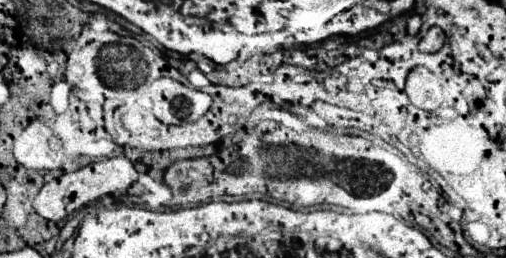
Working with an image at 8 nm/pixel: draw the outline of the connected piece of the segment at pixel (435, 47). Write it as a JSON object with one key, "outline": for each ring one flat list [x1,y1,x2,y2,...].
{"outline":[[431,27,425,31,425,35,421,37,419,41,419,51,423,53,433,53,433,51,439,51,445,43,445,35,439,27]]}

